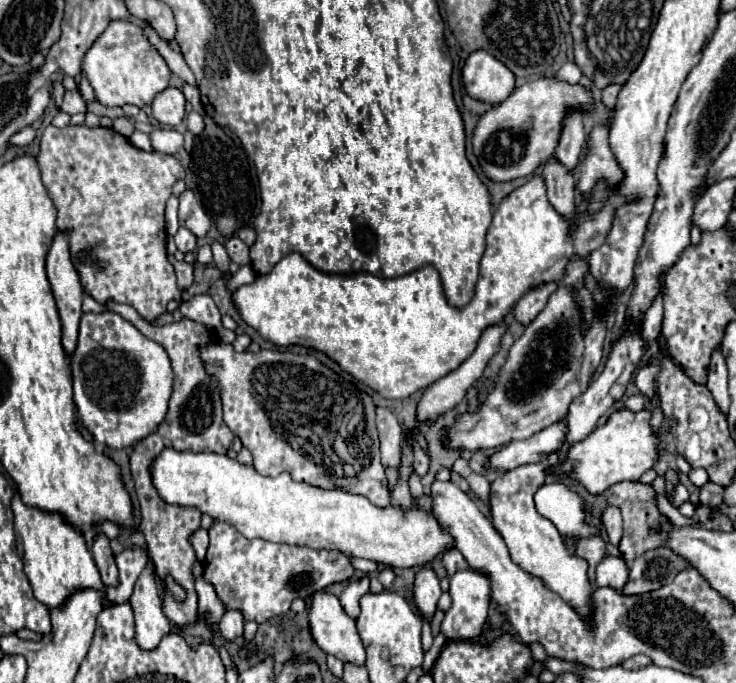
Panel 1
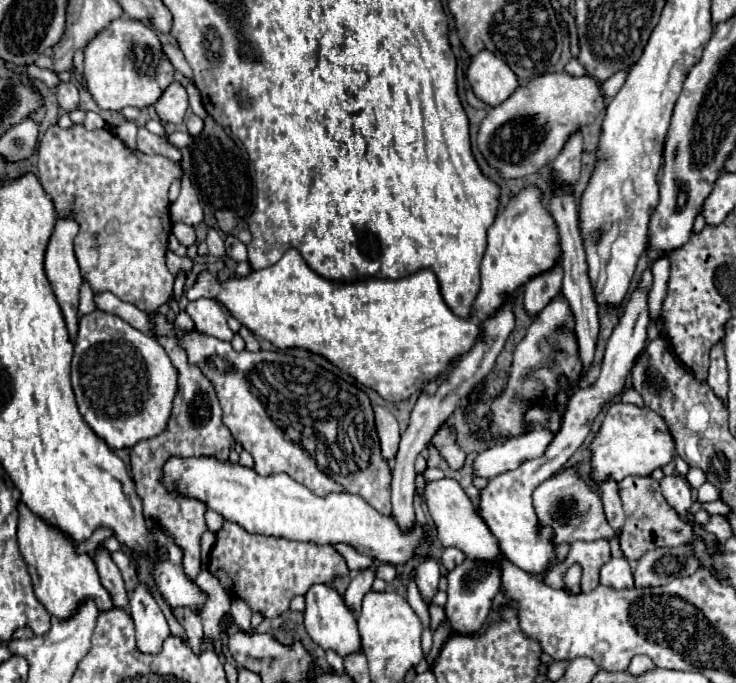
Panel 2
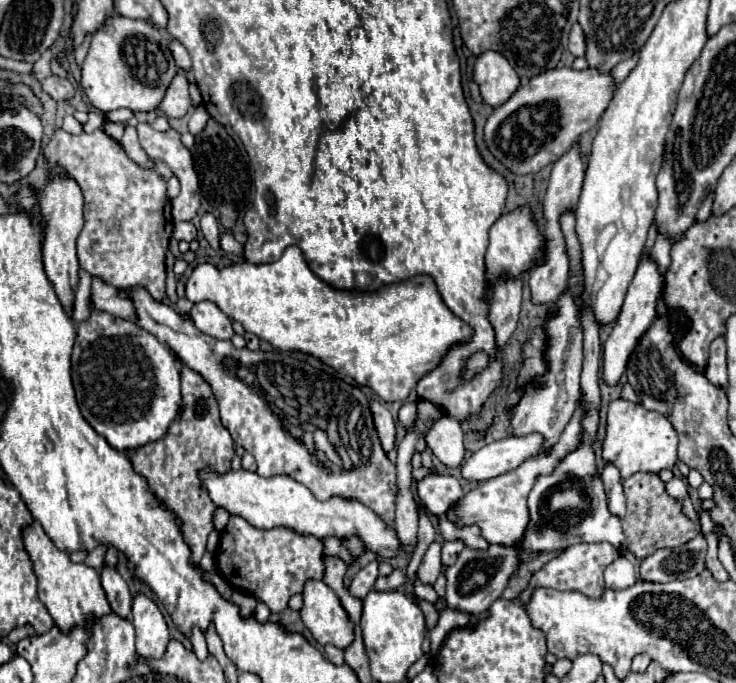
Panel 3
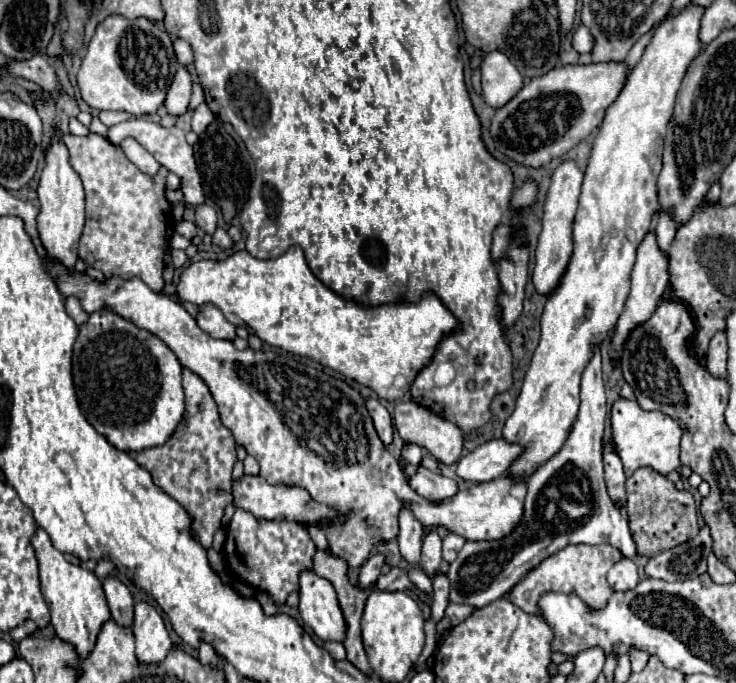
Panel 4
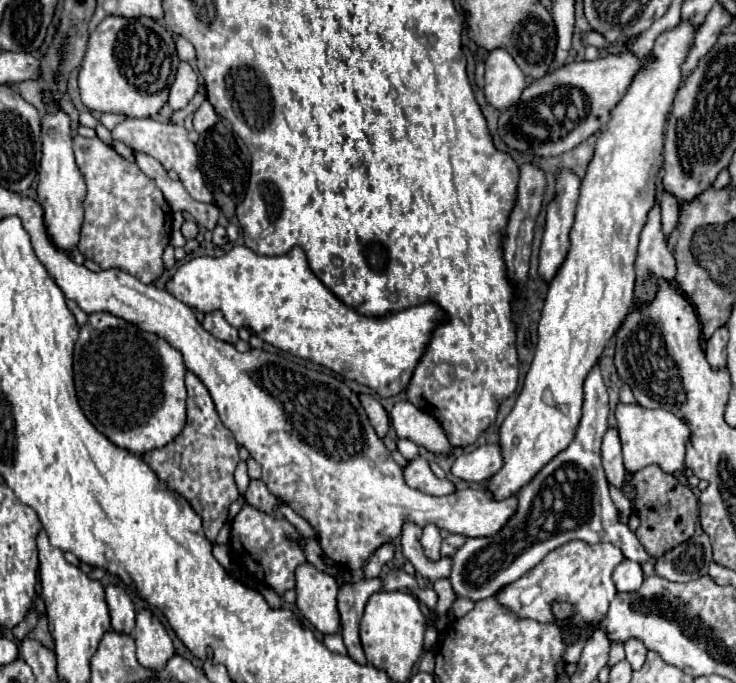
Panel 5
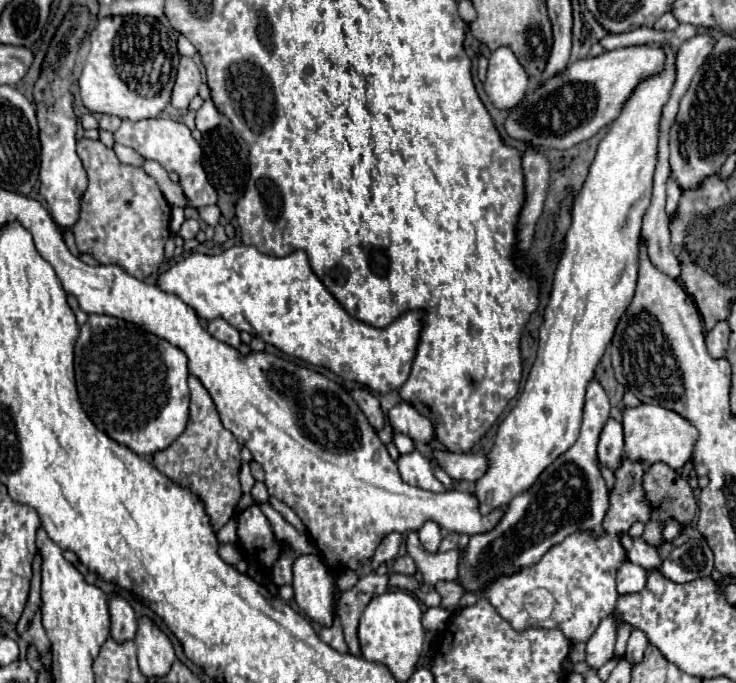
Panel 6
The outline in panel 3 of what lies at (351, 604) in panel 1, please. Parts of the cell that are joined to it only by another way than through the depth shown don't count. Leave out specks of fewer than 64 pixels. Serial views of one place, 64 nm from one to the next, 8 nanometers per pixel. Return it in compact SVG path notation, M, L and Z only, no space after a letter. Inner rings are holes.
M374 560L374 562L370 562L370 564L366 564L356 576L354 576L354 580L352 580L352 584L350 584L350 594L354 596L354 598L358 598L358 600L362 600L372 588L374 588L374 582L376 582L376 578L378 578L378 562Z

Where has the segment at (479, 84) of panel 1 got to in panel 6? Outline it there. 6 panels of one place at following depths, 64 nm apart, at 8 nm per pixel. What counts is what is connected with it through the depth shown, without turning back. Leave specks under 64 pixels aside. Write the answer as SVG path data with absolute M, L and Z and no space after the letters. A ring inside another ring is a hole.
M498 48L488 58L484 90L496 108L510 110L528 92L528 76L510 48Z

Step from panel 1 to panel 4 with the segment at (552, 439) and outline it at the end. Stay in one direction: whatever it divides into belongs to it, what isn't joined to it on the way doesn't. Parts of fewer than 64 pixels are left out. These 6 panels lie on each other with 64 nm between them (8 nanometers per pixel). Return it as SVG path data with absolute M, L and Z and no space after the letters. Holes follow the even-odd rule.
M504 438L490 440L474 452L458 460L458 476L470 482L488 482L500 478L524 454L524 446L512 444Z

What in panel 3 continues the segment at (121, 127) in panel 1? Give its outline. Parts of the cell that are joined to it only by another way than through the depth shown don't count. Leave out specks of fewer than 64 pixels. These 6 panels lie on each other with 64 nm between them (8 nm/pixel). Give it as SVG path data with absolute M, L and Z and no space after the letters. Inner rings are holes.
M132 122L124 126L124 136L122 136L122 140L120 140L120 146L122 146L124 152L126 152L134 162L138 162L140 166L146 166L146 168L152 166L152 160L146 156L146 152L142 150L142 146L140 146L140 142L138 142L136 128L134 128Z

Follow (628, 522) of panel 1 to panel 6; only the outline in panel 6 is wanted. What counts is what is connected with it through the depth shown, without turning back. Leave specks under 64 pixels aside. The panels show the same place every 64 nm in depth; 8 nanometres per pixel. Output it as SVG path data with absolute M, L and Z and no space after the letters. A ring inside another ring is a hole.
M656 462L652 464L646 472L644 472L644 498L650 502L650 508L652 508L652 516L648 520L648 524L644 526L644 534L642 534L642 540L654 548L660 548L666 540L662 538L662 530L664 530L664 524L668 520L676 520L682 528L682 532L692 524L694 516L696 516L696 498L692 494L692 488L686 480L682 480L672 468L668 468L666 464L662 462Z

